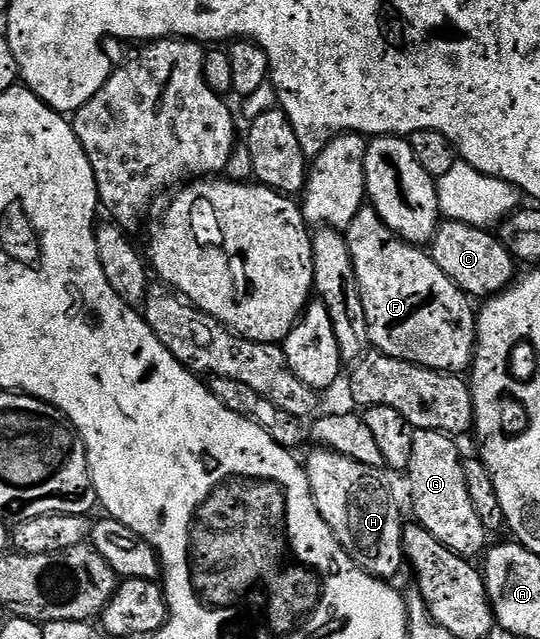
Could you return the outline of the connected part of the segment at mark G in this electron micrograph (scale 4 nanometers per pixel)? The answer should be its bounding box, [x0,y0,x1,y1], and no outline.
[411,429,488,559]

